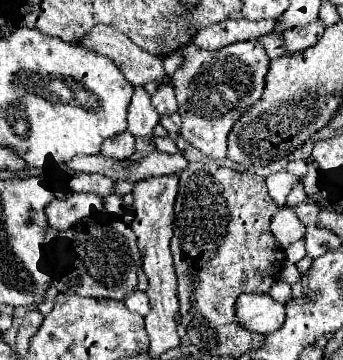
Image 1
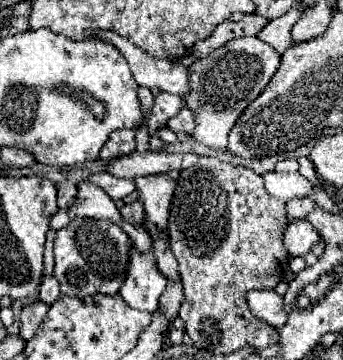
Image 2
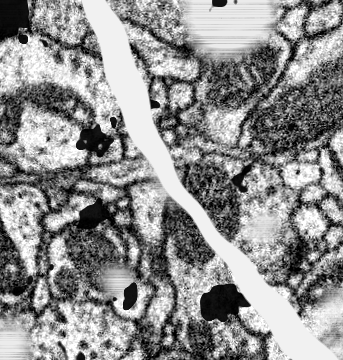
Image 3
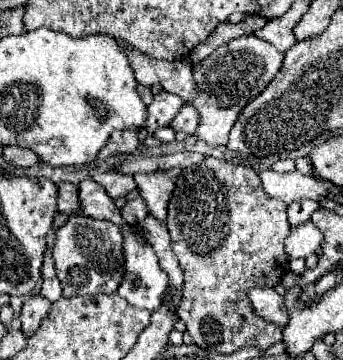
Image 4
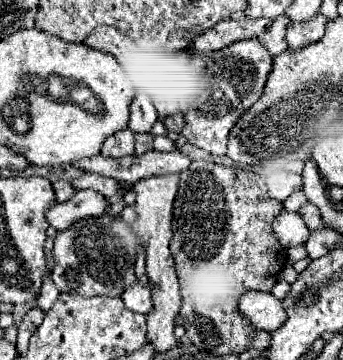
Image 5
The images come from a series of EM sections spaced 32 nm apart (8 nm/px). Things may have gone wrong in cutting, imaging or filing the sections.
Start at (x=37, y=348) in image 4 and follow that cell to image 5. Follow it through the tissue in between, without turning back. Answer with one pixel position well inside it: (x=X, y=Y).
(x=82, y=334)

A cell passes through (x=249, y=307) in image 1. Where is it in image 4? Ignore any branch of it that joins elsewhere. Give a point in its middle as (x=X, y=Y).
(x=270, y=305)

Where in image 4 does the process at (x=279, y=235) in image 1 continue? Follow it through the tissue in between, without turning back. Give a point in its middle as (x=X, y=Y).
(x=305, y=241)

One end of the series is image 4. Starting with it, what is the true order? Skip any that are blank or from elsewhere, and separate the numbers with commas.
4, 2, 3, 5, 1

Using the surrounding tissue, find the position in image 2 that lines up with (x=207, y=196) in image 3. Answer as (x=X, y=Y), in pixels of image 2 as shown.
(x=201, y=200)

